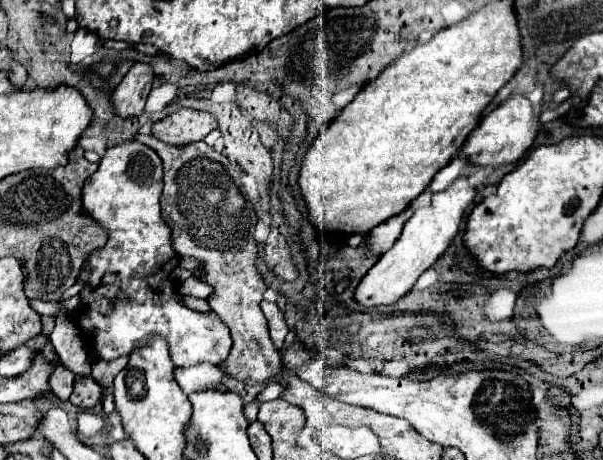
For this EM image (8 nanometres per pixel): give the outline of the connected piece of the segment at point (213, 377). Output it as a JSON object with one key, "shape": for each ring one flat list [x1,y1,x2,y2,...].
{"shape":[[202,362,196,366,188,366,188,368,178,368,174,373,178,384,182,386,186,394,218,390,220,382,226,378,224,370,220,370,220,364,210,364,210,362]]}

